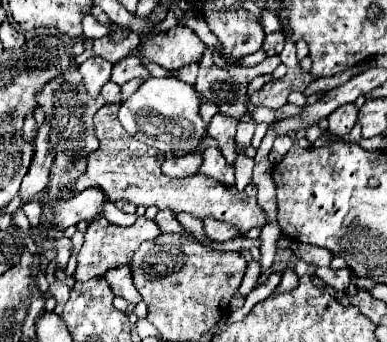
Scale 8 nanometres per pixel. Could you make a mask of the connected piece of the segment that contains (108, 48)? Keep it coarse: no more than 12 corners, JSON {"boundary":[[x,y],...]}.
{"boundary":[[139,36],[113,42],[111,38],[95,40],[93,54],[103,58],[123,58],[137,46]]}

